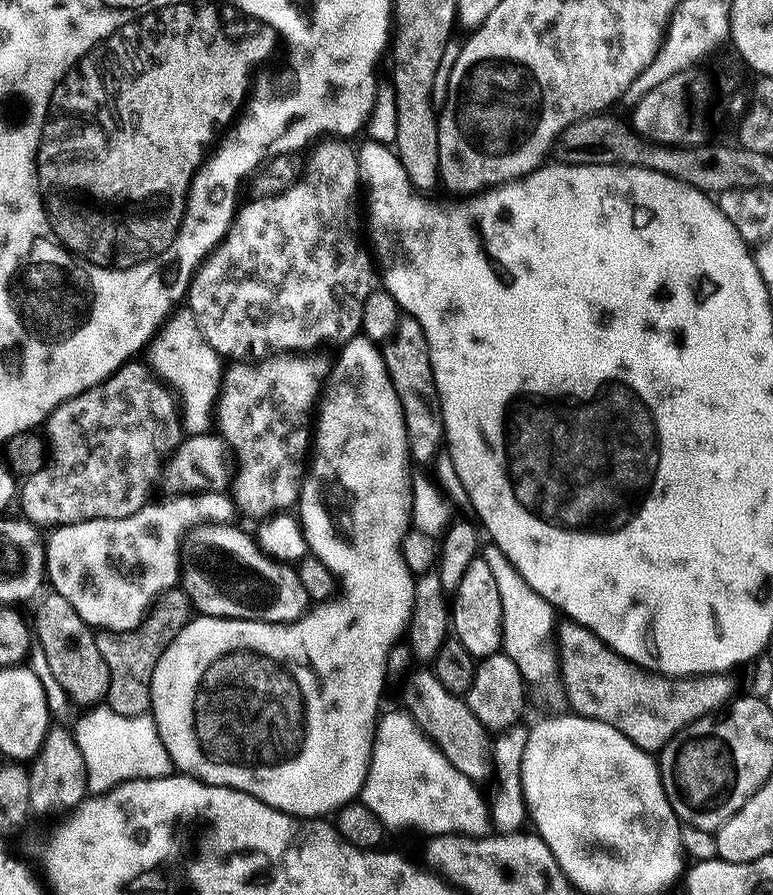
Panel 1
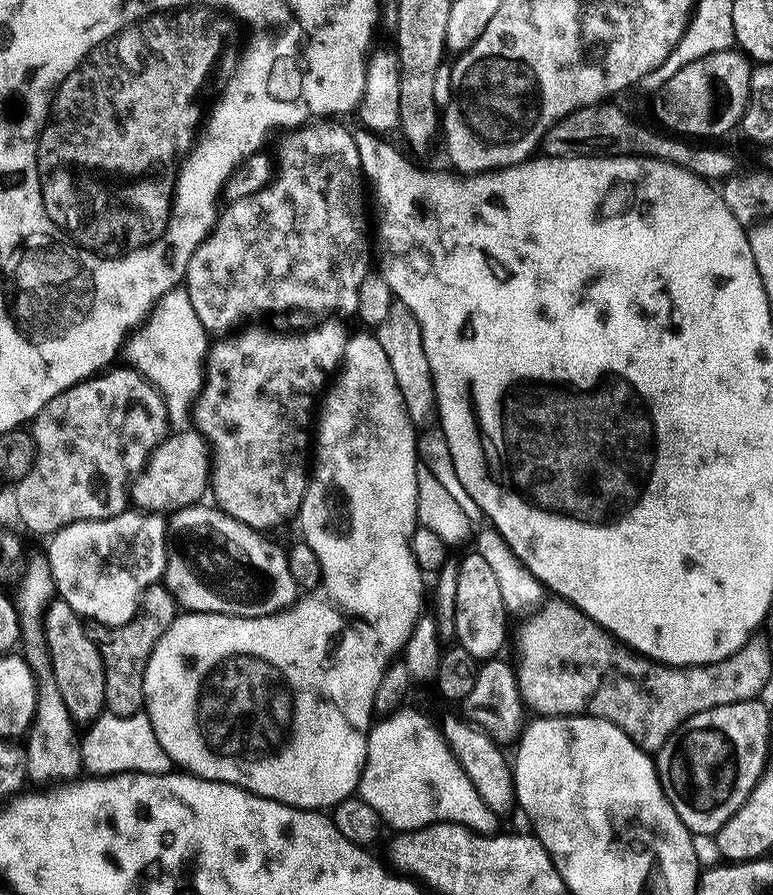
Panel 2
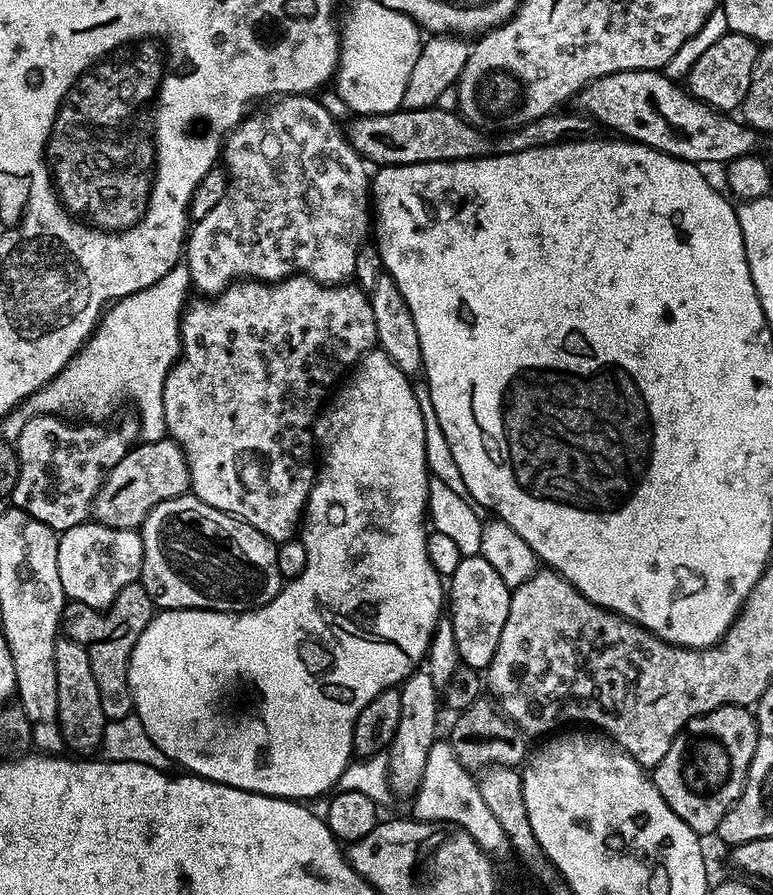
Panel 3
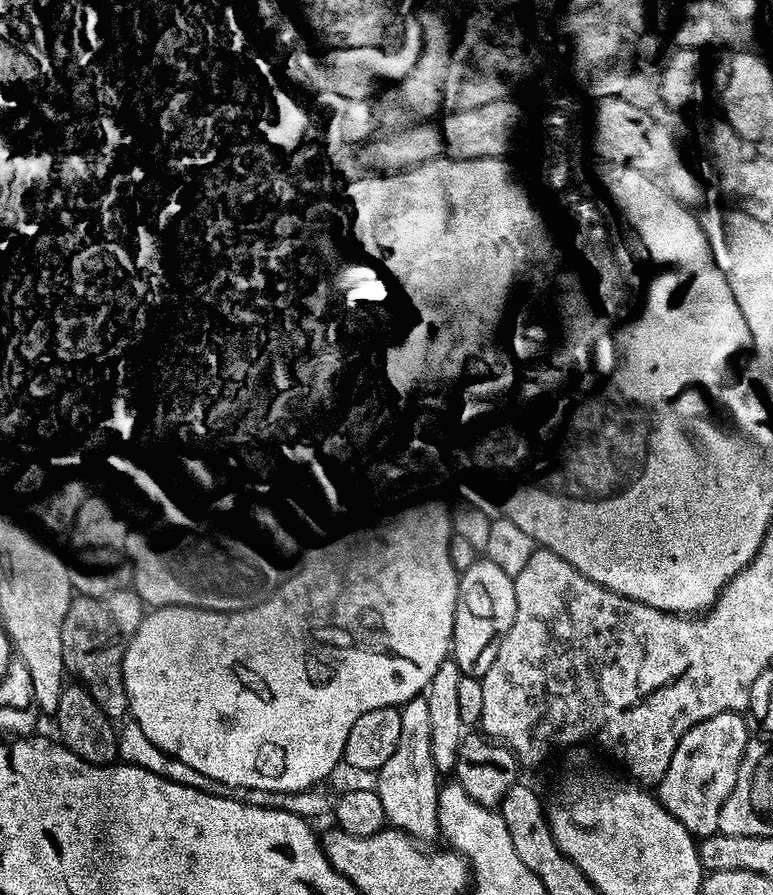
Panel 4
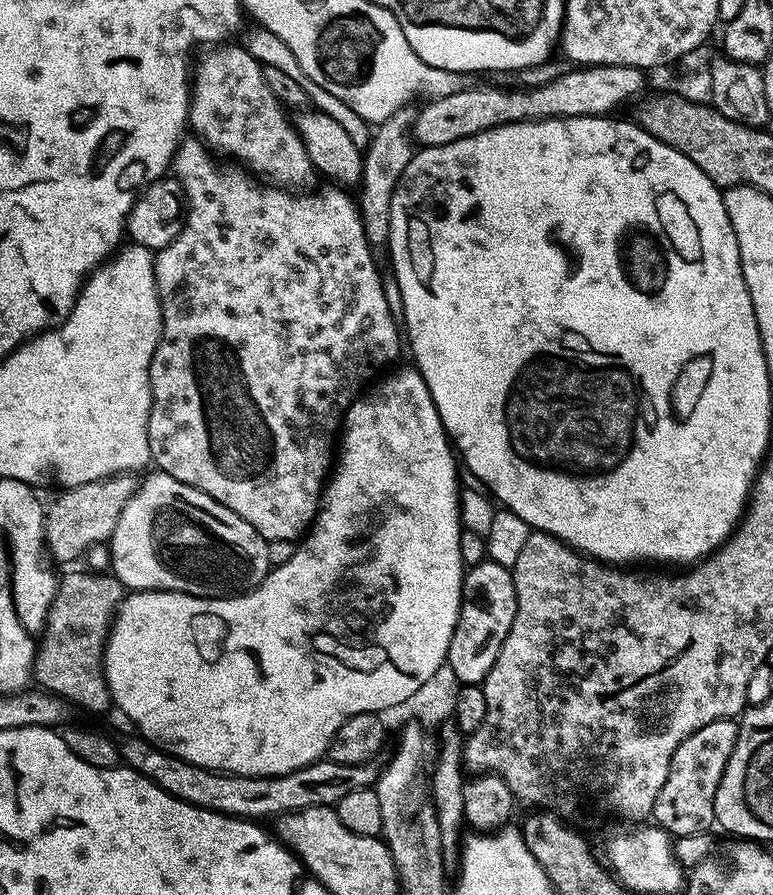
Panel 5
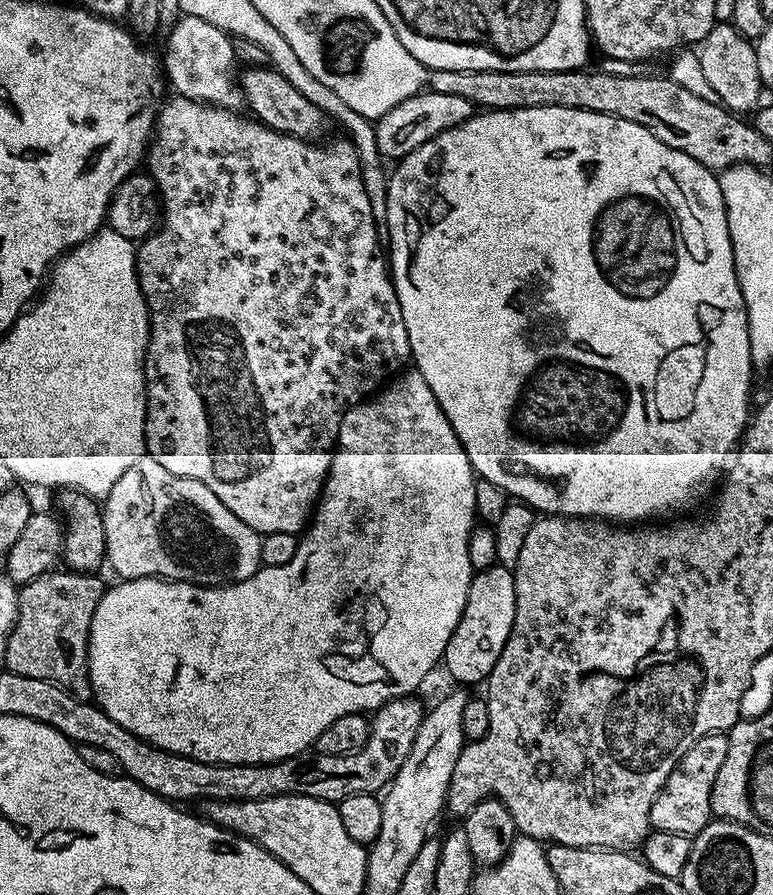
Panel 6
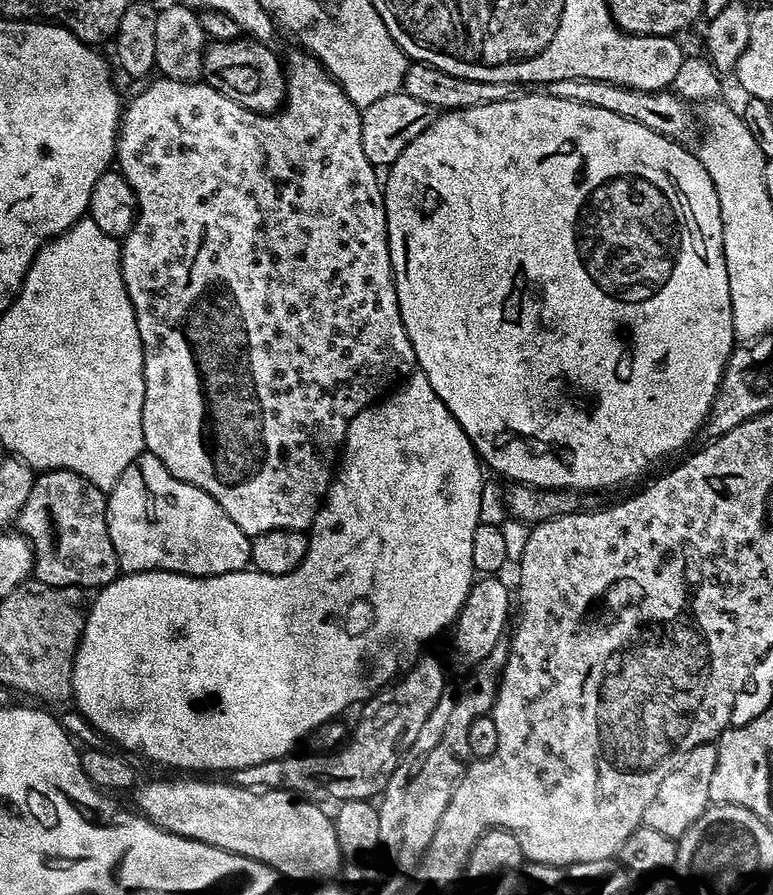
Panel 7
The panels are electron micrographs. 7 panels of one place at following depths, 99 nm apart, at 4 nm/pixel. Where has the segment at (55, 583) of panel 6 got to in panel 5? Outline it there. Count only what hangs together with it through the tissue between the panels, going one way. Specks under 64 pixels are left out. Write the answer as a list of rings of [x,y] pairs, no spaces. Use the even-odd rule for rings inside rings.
[[[87,570],[61,575],[49,607],[47,624],[35,645],[34,680],[69,705],[77,704],[88,712],[104,712],[113,707],[112,695],[104,677],[104,643],[112,627],[117,608],[126,589],[111,574],[93,574]]]

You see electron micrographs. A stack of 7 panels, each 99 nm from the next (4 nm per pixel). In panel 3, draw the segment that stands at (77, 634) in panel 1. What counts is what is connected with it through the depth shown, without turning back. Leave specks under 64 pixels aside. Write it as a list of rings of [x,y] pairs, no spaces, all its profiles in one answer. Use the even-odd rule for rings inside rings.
[[[67,638],[57,639],[54,650],[54,674],[58,686],[58,722],[65,745],[80,752],[76,754],[92,754],[94,750],[96,752],[103,742],[106,721],[102,710],[102,698],[98,694],[98,682],[94,682],[94,670],[90,666],[87,648]]]

